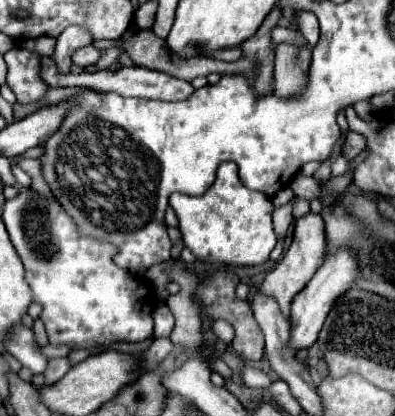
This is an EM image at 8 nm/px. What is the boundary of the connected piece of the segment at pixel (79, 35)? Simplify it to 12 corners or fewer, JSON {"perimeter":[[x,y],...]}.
{"perimeter":[[71,25],[55,47],[55,63],[69,73],[71,55],[93,39],[85,29]]}

